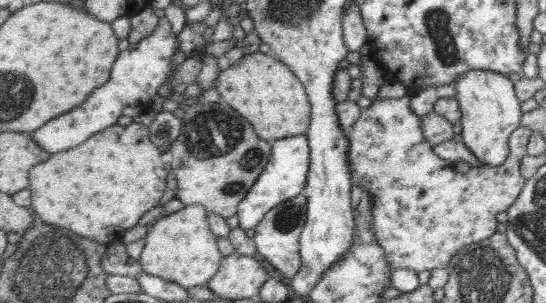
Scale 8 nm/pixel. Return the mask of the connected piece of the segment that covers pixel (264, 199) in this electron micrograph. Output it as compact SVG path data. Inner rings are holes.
M305 134L286 137L271 142L271 153L264 170L257 182L250 188L247 196L238 204L236 215L239 227L248 230L256 228L258 222L264 218L274 206L285 200L301 195L307 184L309 170L309 144Z

